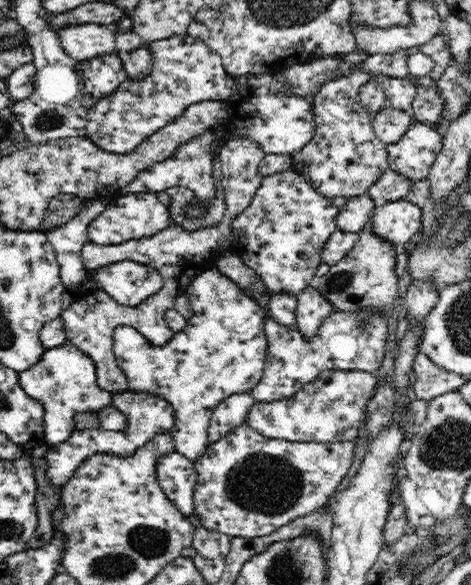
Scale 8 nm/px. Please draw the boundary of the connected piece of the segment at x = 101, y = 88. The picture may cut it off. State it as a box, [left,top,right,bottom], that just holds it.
[80,50,125,99]

